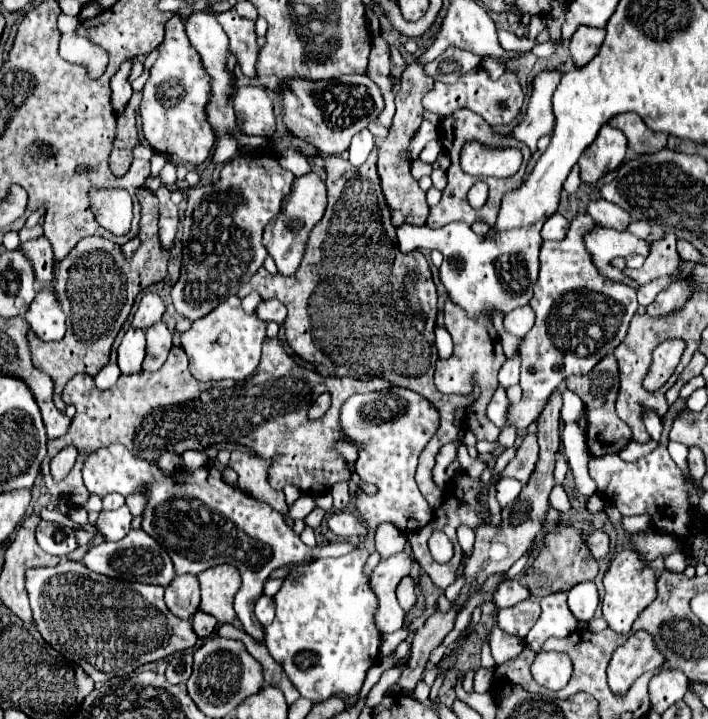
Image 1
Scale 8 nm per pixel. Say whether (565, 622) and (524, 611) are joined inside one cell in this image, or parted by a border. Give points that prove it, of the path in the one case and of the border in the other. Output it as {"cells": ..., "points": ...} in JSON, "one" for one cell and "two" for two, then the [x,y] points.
{"cells":"two","points":[[525,639],[542,613],[539,598]]}

